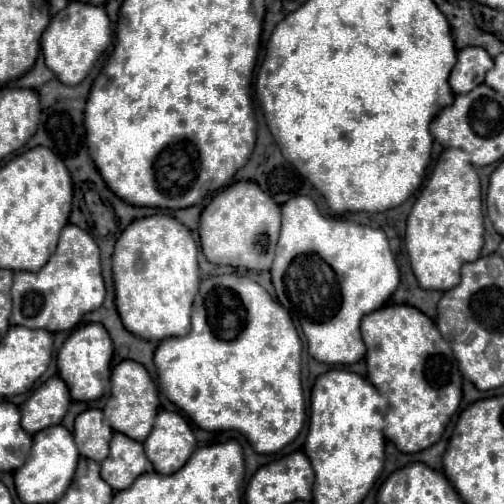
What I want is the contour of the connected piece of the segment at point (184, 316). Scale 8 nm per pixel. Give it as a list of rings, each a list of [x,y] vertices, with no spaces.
[[[167,215],[137,219],[121,233],[113,251],[113,281],[115,305],[129,333],[147,341],[163,341],[191,331],[191,307],[204,276],[201,266],[212,266],[198,261],[198,254],[191,231]]]

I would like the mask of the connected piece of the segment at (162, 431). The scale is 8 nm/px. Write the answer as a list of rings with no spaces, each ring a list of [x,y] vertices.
[[[159,411],[153,431],[143,441],[147,459],[157,473],[171,475],[179,471],[191,457],[197,441],[187,421],[175,411]]]

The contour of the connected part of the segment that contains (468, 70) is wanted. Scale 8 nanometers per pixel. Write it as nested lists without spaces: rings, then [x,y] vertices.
[[[467,47],[461,49],[457,55],[455,69],[451,71],[449,85],[453,93],[469,93],[475,89],[475,85],[481,85],[485,79],[485,73],[493,67],[493,59],[485,49],[479,47]]]

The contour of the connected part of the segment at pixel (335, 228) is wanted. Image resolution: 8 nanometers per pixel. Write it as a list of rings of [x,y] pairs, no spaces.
[[[297,194],[281,207],[281,235],[271,267],[271,281],[279,303],[299,321],[307,337],[309,355],[329,365],[353,365],[365,357],[359,323],[367,313],[381,309],[391,299],[399,285],[399,267],[383,229],[323,217],[311,197]]]

